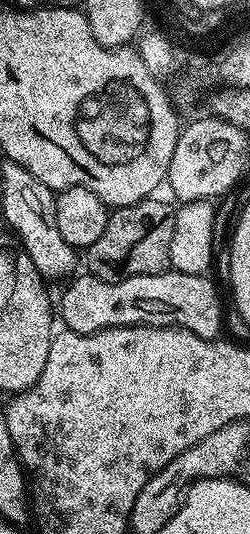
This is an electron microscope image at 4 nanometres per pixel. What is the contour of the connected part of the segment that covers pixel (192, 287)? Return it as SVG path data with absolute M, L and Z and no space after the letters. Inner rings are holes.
M173 269L159 275L137 275L109 283L89 273L75 274L65 284L62 304L56 311L67 331L96 333L109 327L183 327L201 339L216 339L222 331L222 299L206 275L189 275Z

